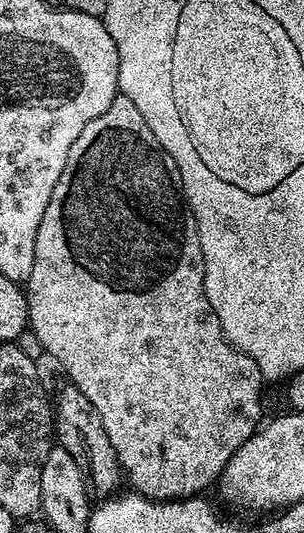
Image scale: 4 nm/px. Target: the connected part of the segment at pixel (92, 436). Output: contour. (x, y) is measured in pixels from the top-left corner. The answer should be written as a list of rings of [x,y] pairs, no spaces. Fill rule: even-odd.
[[[71,382],[64,384],[58,395],[55,395],[55,439],[71,457],[75,457],[75,465],[83,473],[85,483],[89,486],[89,494],[94,500],[108,499],[118,494],[120,483],[123,483],[121,462],[115,453],[115,445],[107,437],[107,429],[103,429],[103,421],[99,421],[99,413],[83,393]]]

